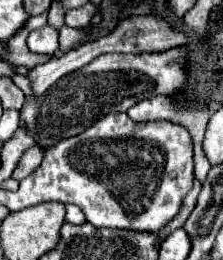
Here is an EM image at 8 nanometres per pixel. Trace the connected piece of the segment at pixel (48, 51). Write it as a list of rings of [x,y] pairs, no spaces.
[[[44,25],[40,29],[34,29],[28,39],[26,39],[26,45],[32,53],[38,53],[38,55],[52,55],[56,49],[58,49],[58,29],[52,27],[52,25]]]

